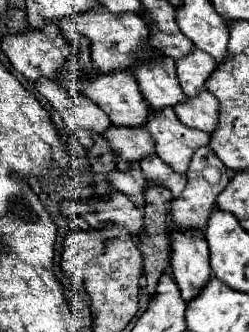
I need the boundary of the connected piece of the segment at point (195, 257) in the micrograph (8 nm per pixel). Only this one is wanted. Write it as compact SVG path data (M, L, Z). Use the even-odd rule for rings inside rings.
M172 234L172 274L182 292L182 300L194 300L210 282L212 270L204 234Z

